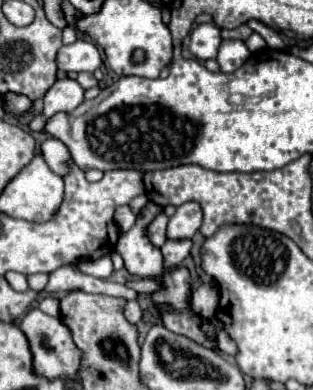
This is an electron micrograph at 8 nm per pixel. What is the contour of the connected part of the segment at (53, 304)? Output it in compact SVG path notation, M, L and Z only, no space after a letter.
M52 296L42 298L40 304L38 304L38 308L40 308L42 312L50 314L50 316L58 316L58 314L60 314L60 302L58 302L58 298L52 298Z

